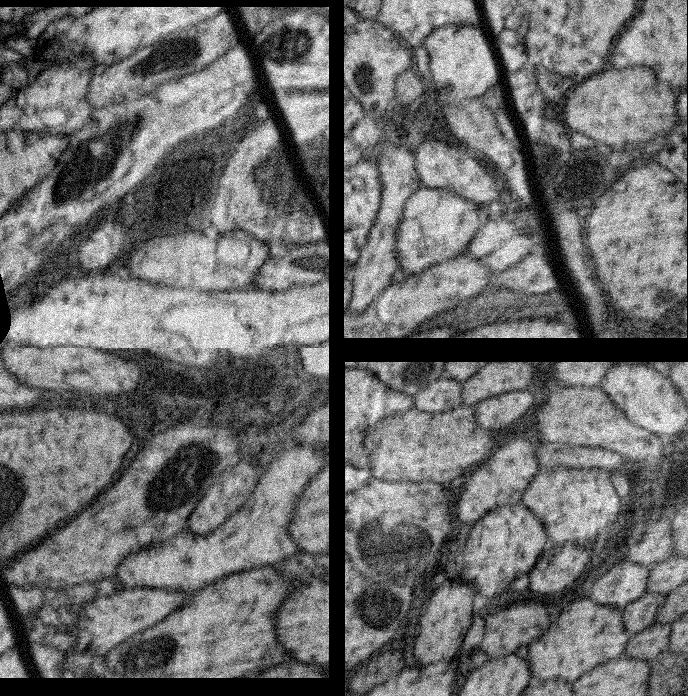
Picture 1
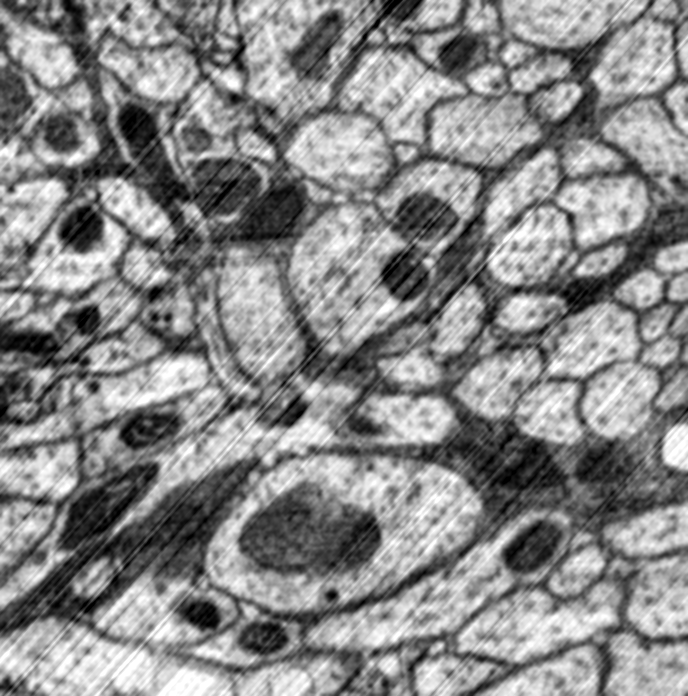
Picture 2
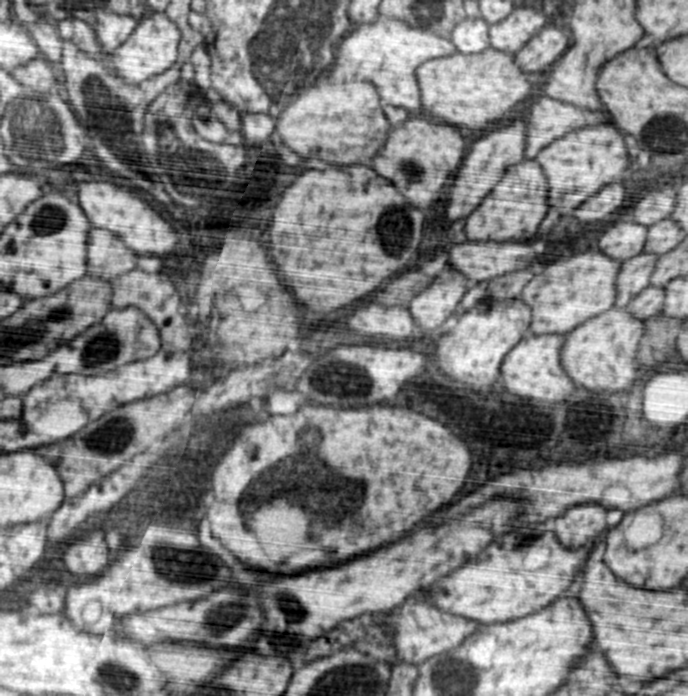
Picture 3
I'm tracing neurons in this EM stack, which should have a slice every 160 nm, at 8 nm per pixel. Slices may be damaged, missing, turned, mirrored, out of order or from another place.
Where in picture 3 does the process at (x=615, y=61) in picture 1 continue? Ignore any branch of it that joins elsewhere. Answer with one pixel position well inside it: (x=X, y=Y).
(x=388, y=54)

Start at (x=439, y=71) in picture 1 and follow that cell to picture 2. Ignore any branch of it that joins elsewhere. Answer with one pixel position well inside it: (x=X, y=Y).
(x=163, y=75)

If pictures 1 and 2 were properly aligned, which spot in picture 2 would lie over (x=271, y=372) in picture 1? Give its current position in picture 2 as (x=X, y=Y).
(x=640, y=450)

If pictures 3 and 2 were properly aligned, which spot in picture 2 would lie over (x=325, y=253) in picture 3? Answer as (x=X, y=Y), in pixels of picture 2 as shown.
(x=339, y=292)

